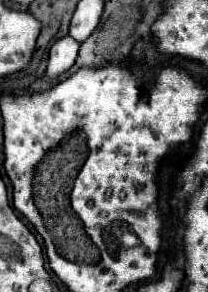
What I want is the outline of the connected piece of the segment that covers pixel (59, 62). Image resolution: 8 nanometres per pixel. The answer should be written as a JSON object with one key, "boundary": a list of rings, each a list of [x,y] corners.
{"boundary":[[[62,36],[58,38],[52,48],[50,48],[50,54],[48,54],[48,78],[56,78],[60,76],[62,72],[66,72],[68,68],[72,68],[72,64],[76,62],[76,56],[78,56],[78,48],[80,48],[80,42],[74,40],[72,36]]]}

